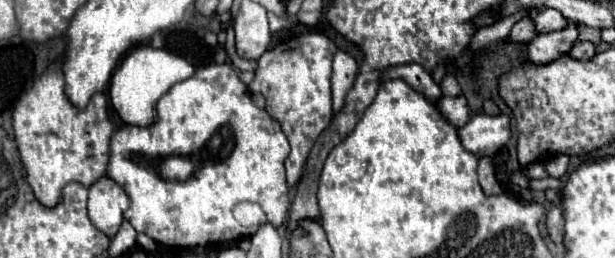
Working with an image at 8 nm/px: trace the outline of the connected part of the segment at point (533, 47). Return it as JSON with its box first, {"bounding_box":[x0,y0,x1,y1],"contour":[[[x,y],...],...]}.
{"bounding_box":[526,21,578,65],"contour":[[[568,21],[568,27],[562,31],[552,31],[546,35],[536,35],[526,43],[526,57],[534,65],[546,65],[560,55],[566,55],[578,37],[574,21]]]}

